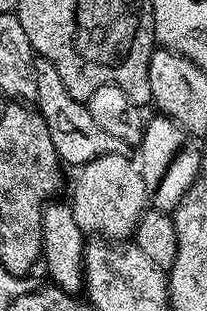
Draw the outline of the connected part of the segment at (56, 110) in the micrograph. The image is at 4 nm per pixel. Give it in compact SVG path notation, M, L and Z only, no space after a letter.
M36 58L35 76L37 77L37 97L34 102L49 129L53 149L57 149L60 160L64 164L82 165L102 155L118 155L124 150L125 145L117 141L117 137L105 133L105 129L101 129L101 125L93 121L86 102L69 97L69 89L65 89L57 69L53 69L50 61Z

